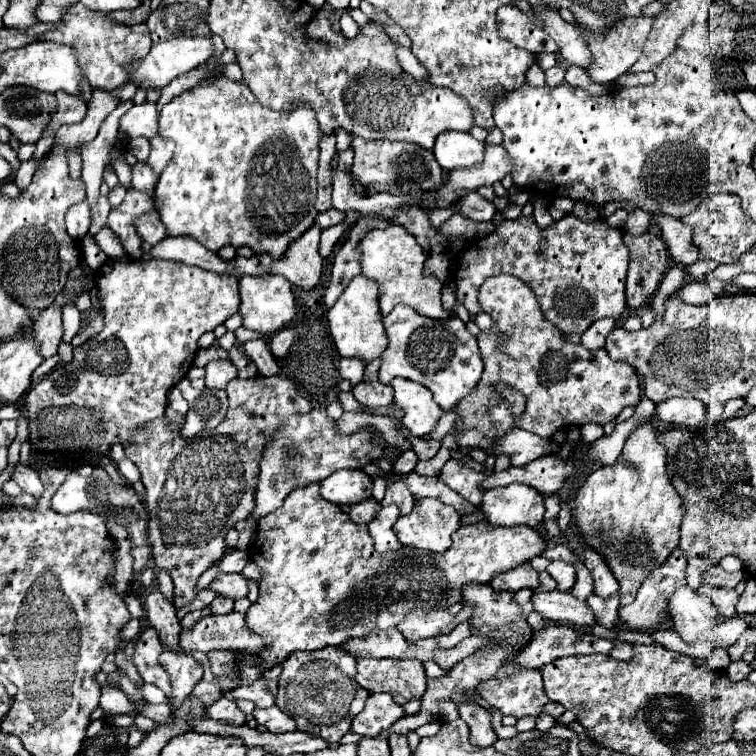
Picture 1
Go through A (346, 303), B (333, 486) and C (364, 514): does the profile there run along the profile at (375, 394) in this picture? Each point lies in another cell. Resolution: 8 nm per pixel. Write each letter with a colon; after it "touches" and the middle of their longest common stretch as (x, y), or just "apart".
A: touches (372, 359)
B: apart
C: apart

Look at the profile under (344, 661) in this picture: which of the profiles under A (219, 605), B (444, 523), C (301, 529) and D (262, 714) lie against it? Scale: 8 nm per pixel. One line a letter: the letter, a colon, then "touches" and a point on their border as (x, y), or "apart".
A: apart
B: apart
C: touches (311, 651)
D: touches (287, 714)

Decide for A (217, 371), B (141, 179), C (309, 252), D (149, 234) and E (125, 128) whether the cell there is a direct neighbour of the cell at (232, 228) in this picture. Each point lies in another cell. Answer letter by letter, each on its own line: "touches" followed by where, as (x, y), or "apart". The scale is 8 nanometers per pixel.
A: apart
B: touches (156, 185)
C: touches (294, 239)
D: touches (162, 223)
E: touches (157, 122)

